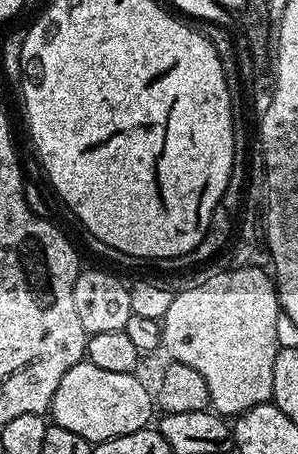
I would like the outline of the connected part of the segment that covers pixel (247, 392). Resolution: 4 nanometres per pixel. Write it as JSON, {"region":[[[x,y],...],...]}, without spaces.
{"region":[[[229,269],[199,286],[179,289],[160,321],[165,353],[204,376],[210,405],[217,413],[237,416],[272,399],[272,364],[280,349],[276,336],[280,307],[273,277],[265,269]]]}

